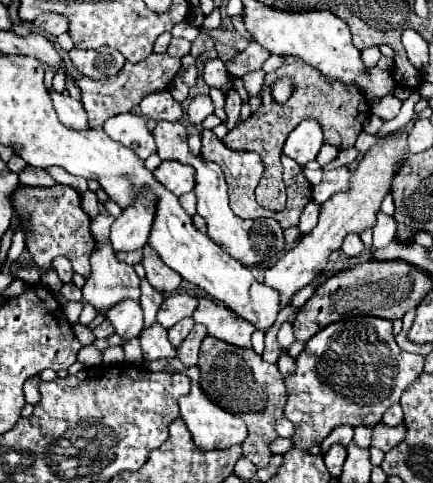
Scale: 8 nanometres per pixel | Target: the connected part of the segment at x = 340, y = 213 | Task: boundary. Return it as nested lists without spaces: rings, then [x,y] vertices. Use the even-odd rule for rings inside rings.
[[[400,134],[398,138],[384,138],[374,146],[370,146],[364,158],[360,160],[360,164],[356,166],[356,170],[352,172],[350,190],[346,190],[344,194],[330,196],[320,208],[316,228],[308,236],[302,236],[302,240],[292,250],[288,250],[272,268],[266,270],[264,274],[266,284],[280,290],[282,306],[288,304],[288,298],[292,298],[294,292],[310,284],[318,274],[326,270],[330,252],[340,250],[348,234],[360,234],[362,230],[372,228],[376,224],[376,214],[380,210],[384,196],[392,188],[392,178],[396,176],[398,166],[406,160],[406,154],[408,154],[406,138],[408,134]]]

